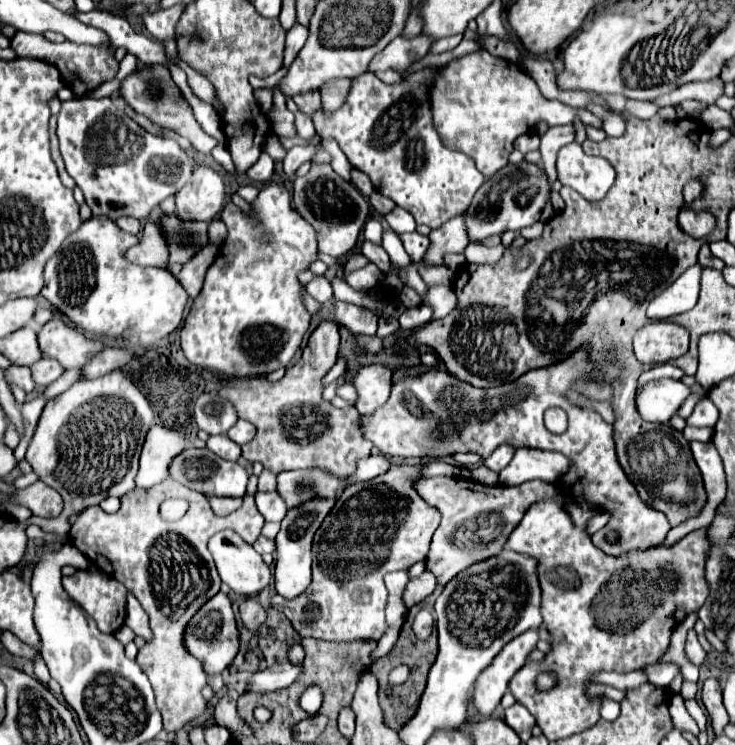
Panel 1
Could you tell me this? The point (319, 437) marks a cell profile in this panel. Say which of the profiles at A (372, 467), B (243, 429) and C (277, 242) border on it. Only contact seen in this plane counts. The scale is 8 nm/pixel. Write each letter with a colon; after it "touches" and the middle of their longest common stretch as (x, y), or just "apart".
A: touches (357, 461)
B: touches (251, 424)
C: touches (247, 377)

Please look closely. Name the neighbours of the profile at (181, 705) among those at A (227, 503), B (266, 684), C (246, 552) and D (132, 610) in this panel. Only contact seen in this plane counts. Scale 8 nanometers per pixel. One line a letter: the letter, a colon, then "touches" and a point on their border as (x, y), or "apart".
A: touches (230, 512)
B: apart
C: touches (211, 553)
D: touches (144, 611)

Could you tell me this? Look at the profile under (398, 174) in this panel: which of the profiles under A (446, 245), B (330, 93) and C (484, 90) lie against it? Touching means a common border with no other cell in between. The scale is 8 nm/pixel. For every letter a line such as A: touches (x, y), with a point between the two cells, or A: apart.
A: touches (449, 219)
B: touches (343, 101)
C: touches (439, 133)

